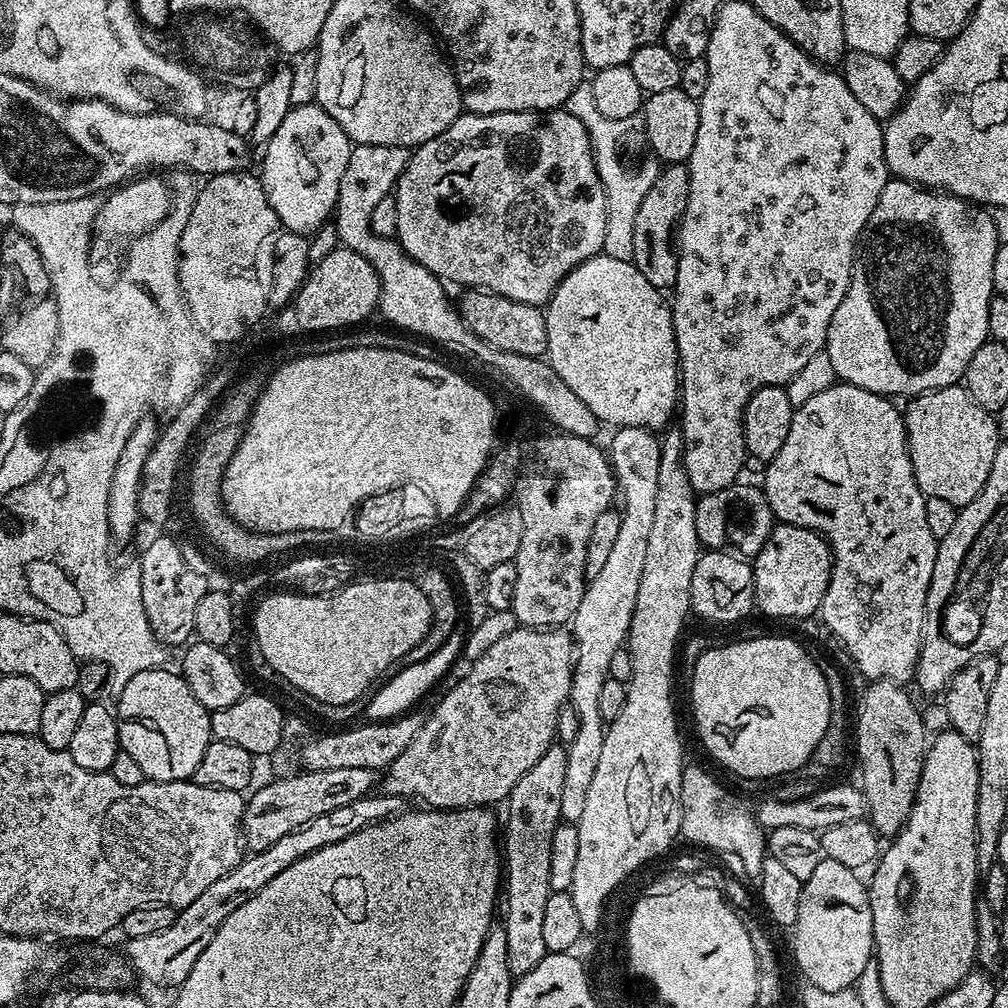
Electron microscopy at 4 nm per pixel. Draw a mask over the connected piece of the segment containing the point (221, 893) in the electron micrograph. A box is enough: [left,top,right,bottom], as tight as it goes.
[126,794,402,989]

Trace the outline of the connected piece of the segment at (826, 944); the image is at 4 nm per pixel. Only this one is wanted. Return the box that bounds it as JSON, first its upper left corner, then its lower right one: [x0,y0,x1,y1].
[792,858,874,990]

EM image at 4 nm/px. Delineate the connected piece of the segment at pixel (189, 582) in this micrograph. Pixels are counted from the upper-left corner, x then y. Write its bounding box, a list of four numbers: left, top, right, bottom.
[138,536,210,646]

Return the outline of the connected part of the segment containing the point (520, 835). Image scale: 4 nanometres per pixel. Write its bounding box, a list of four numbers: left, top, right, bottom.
[504,744,567,976]

